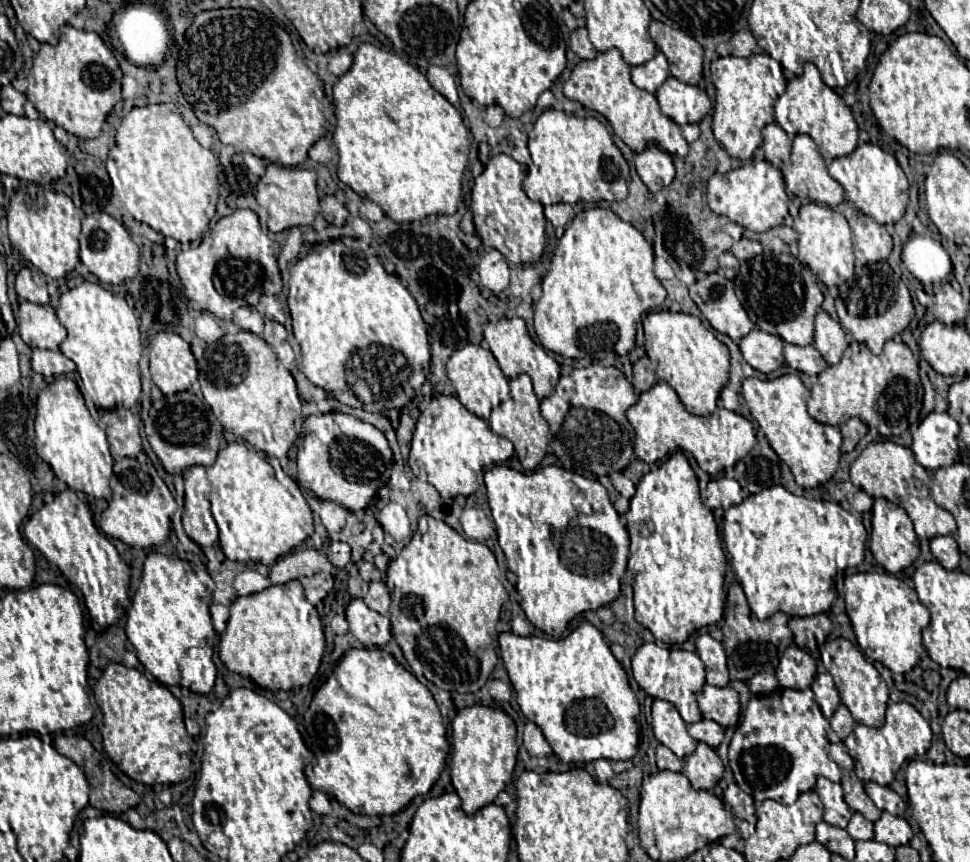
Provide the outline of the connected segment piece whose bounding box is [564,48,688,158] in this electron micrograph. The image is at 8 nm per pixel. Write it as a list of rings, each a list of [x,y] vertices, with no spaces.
[[[616,48],[602,52],[592,60],[580,60],[564,84],[564,96],[578,100],[588,110],[600,112],[614,128],[614,134],[620,136],[624,144],[636,154],[646,150],[648,144],[656,144],[678,158],[688,154],[688,142],[684,140],[680,126],[660,112],[654,94],[632,84],[630,66],[622,60],[620,50]]]

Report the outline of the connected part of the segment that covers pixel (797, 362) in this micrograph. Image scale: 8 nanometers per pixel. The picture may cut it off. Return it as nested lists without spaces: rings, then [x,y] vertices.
[[[784,344],[784,358],[790,368],[808,376],[818,376],[828,366],[814,346]]]

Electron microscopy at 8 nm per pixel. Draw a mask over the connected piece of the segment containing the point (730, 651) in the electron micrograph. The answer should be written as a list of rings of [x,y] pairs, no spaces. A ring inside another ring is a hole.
[[[734,582],[728,590],[724,620],[726,620],[726,624],[722,626],[722,632],[724,632],[722,644],[724,644],[726,656],[728,656],[730,678],[748,682],[758,672],[774,674],[774,670],[780,662],[782,648],[792,644],[792,632],[788,627],[788,616],[784,612],[776,612],[774,616],[770,616],[766,620],[758,620],[750,610],[746,596],[742,592],[742,586],[738,582]],[[744,620],[748,620],[748,622],[744,622]]]

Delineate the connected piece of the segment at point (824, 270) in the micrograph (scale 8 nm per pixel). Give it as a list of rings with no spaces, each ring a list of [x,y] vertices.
[[[808,202],[800,208],[794,228],[798,232],[798,260],[808,266],[826,286],[840,286],[854,274],[852,230],[842,214],[830,210],[828,206]]]

